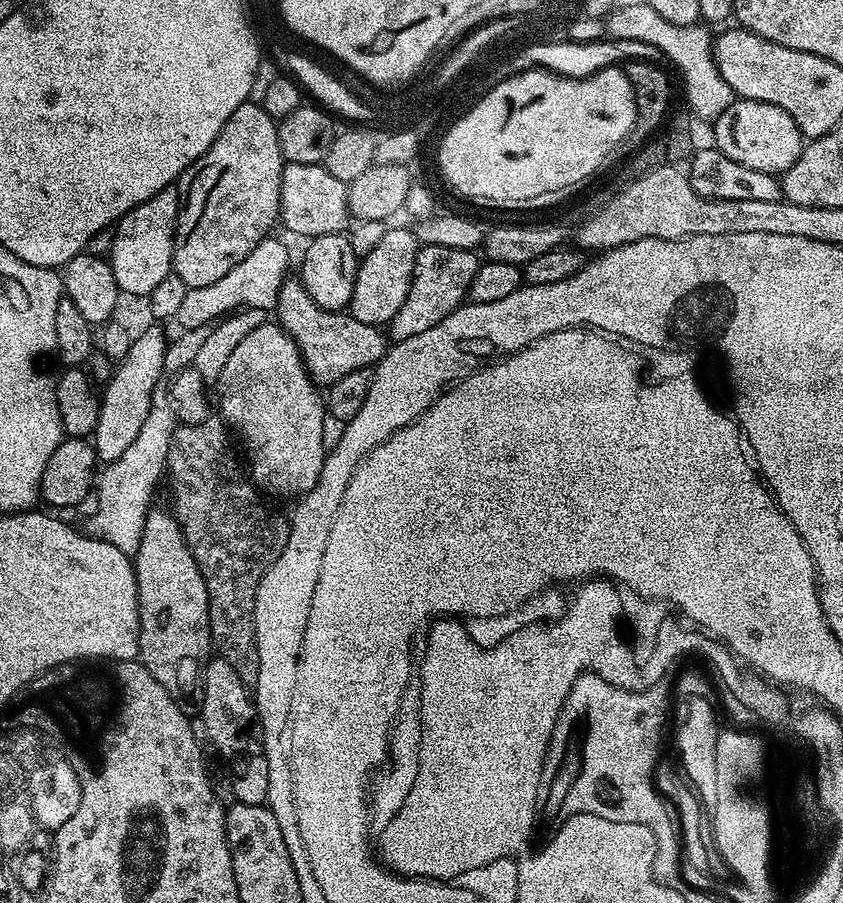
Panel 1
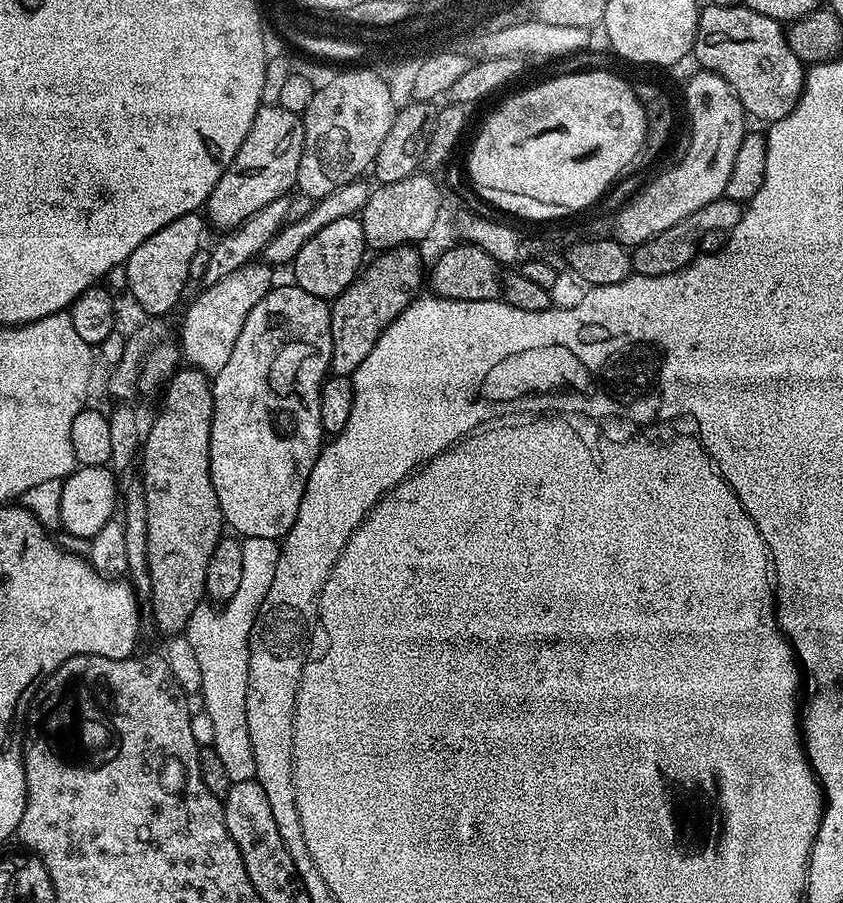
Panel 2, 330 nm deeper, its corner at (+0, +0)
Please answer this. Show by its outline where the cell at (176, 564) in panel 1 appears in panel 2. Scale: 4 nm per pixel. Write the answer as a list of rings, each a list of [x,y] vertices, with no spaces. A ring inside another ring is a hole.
[[[184,366],[181,367],[163,385],[160,396],[160,409],[156,412],[156,417],[152,420],[152,425],[147,425],[146,435],[142,440],[142,465],[143,480],[145,486],[146,500],[146,538],[148,539],[148,568],[150,574],[150,586],[152,587],[152,620],[161,628],[165,634],[180,634],[187,629],[190,622],[190,614],[205,599],[204,583],[206,582],[206,566],[210,562],[210,554],[214,554],[216,543],[220,541],[222,529],[225,527],[224,516],[220,513],[218,506],[218,494],[214,494],[214,482],[210,478],[210,426],[212,425],[212,385],[210,377],[200,372],[199,369]]]

